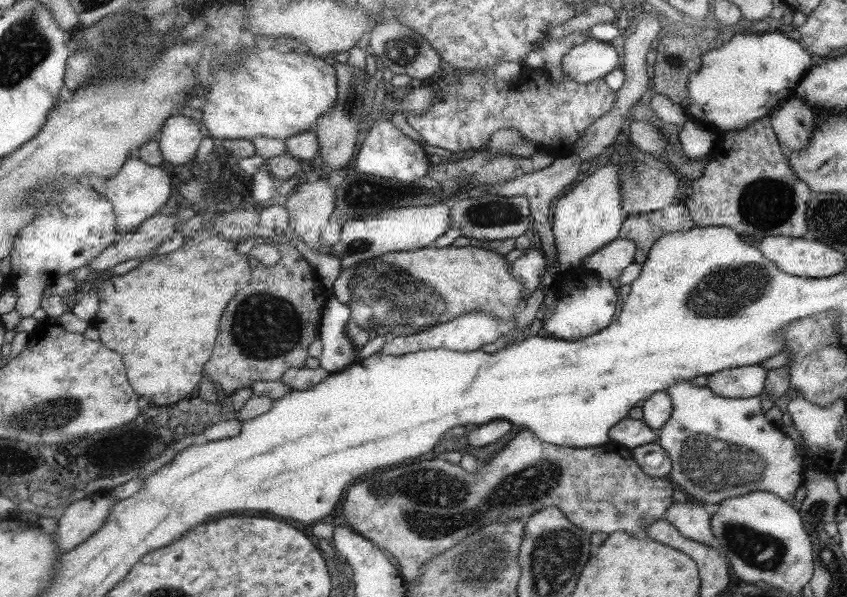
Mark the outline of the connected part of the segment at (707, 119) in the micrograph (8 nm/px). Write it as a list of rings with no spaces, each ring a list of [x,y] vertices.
[[[781,31],[749,32],[749,34],[735,33],[721,46],[708,50],[699,56],[699,66],[686,82],[686,98],[688,103],[684,107],[691,120],[701,122],[701,125],[711,126],[713,130],[743,130],[746,125],[757,121],[758,118],[769,116],[779,101],[791,96],[802,80],[804,74],[811,67],[811,56],[806,53],[797,41],[781,36]]]

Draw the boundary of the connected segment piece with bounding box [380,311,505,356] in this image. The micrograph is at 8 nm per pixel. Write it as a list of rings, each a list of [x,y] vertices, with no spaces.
[[[471,311],[452,318],[451,322],[443,322],[432,329],[407,336],[396,336],[385,339],[380,348],[385,354],[399,355],[417,352],[427,349],[449,349],[456,351],[474,351],[481,348],[481,344],[491,344],[497,340],[505,328],[497,322],[497,317],[483,311]]]

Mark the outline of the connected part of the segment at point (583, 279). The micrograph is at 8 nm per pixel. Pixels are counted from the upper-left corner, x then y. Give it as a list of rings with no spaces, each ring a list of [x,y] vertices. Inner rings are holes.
[[[582,266],[563,271],[553,289],[553,309],[544,313],[543,330],[551,334],[553,339],[566,341],[579,340],[591,334],[599,333],[610,326],[613,314],[617,310],[615,290],[611,288],[611,280],[594,276]]]

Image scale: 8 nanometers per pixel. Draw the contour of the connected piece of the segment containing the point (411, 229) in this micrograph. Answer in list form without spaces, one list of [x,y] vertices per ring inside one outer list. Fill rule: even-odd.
[[[445,204],[382,210],[342,225],[339,241],[332,245],[332,256],[339,259],[341,270],[343,270],[385,253],[429,247],[435,238],[439,238],[448,228],[450,228],[449,208]]]

